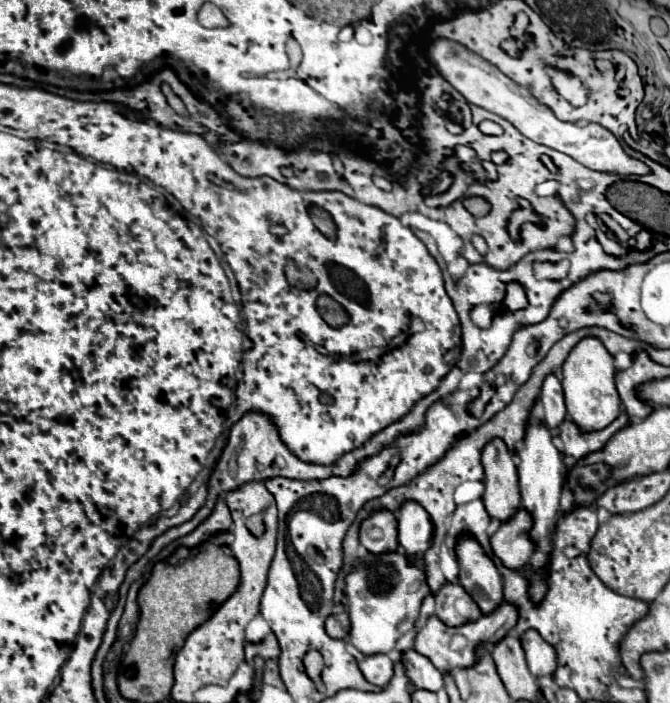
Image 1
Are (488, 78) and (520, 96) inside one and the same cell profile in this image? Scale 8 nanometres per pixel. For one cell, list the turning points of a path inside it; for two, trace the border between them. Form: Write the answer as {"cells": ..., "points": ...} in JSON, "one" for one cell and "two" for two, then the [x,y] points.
{"cells":"one","points":[[504,93]]}

